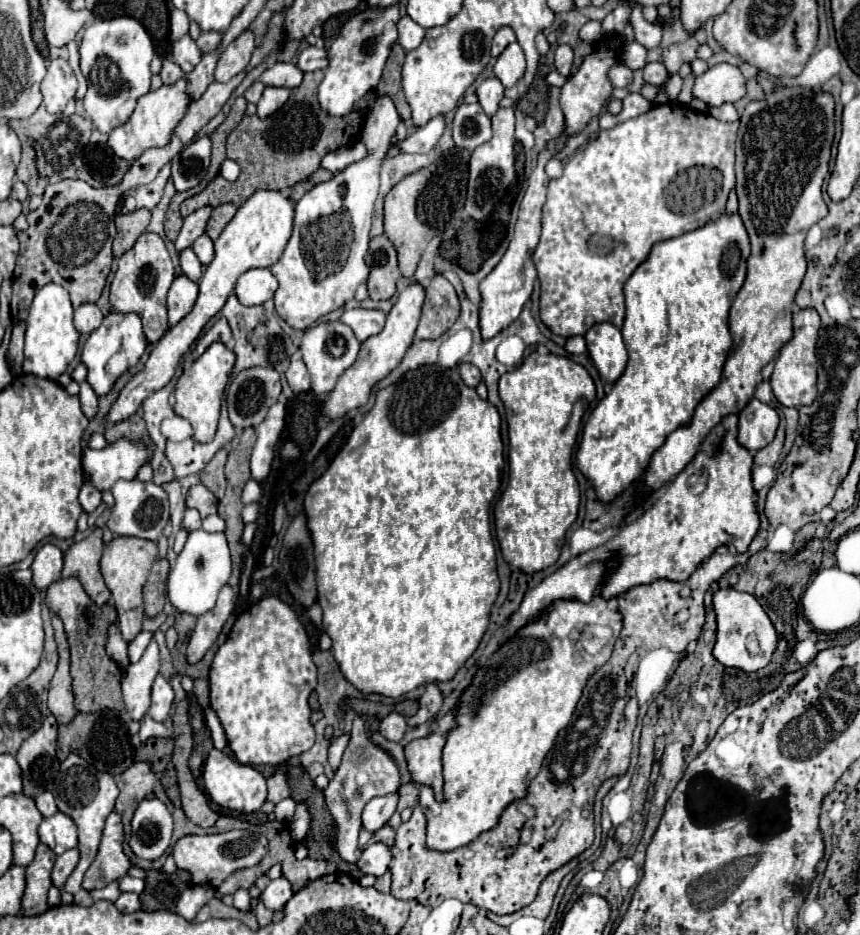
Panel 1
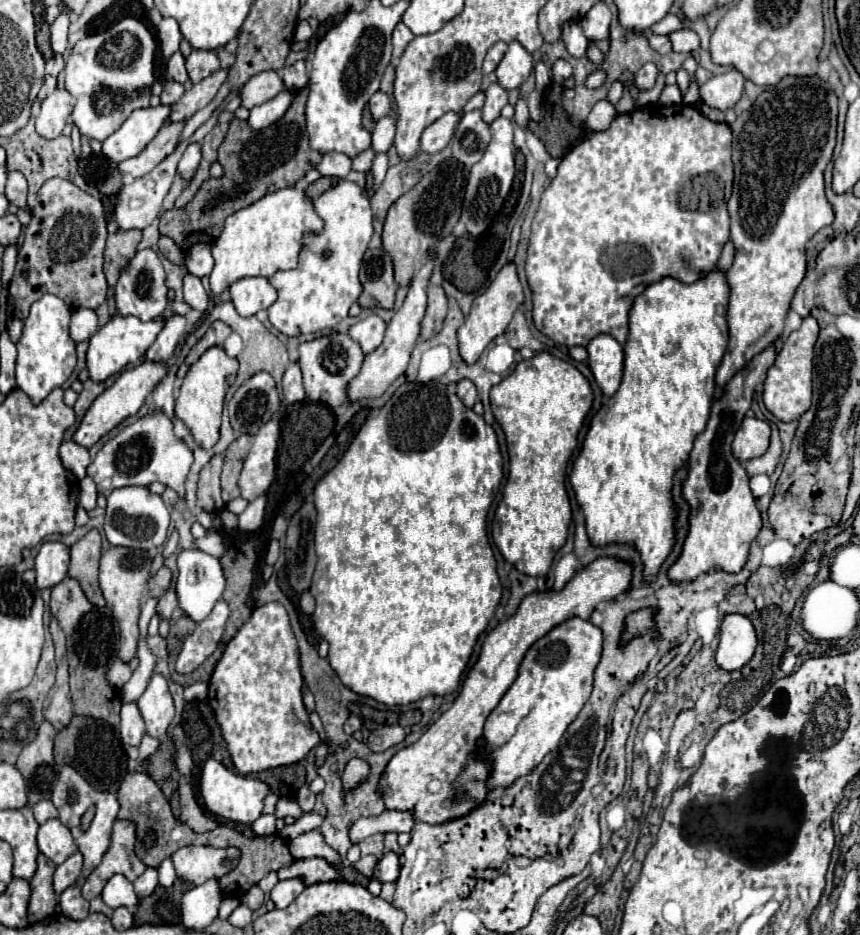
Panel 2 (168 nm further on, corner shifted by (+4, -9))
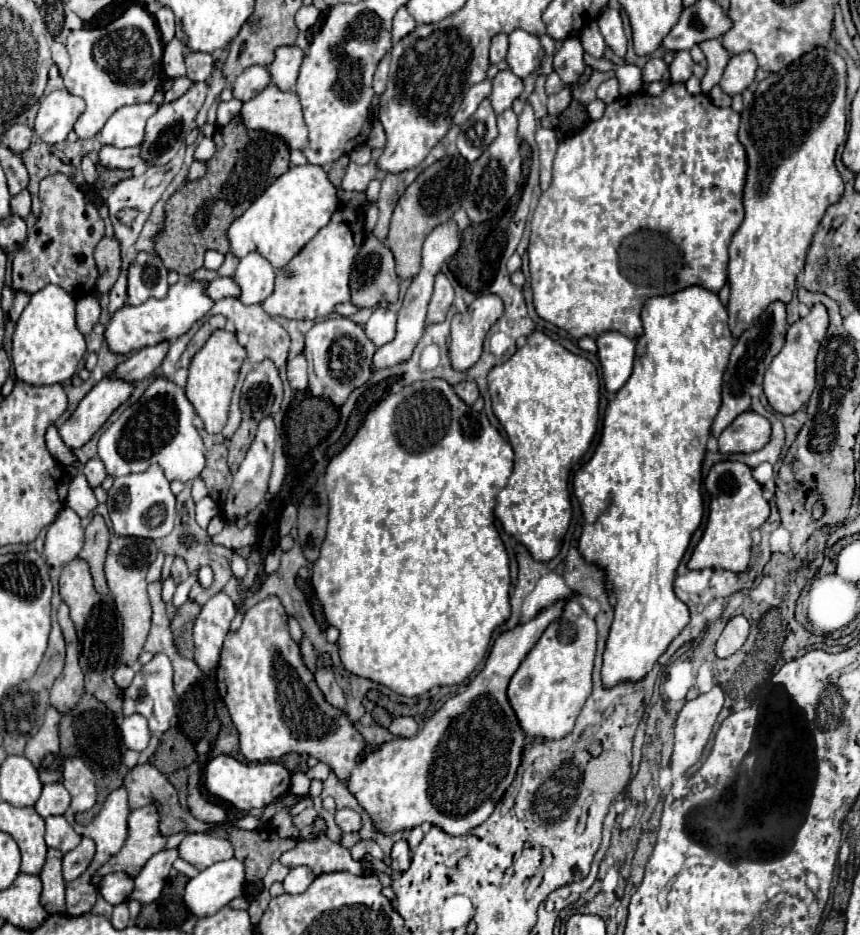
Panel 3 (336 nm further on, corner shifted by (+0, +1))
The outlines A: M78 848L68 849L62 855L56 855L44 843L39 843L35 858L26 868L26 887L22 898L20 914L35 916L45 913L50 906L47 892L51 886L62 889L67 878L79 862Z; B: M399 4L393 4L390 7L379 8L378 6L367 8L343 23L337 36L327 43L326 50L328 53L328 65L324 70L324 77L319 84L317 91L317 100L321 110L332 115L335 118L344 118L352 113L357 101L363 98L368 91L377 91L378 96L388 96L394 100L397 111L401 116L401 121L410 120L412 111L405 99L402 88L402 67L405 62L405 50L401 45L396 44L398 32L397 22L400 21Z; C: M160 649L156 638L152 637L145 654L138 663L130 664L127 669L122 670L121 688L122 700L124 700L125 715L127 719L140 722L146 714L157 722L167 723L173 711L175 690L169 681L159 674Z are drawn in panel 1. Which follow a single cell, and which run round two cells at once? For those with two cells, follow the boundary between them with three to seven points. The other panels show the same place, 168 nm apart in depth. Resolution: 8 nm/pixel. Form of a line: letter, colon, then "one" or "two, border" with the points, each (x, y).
A: two, border (57, 856), (50, 872), (50, 880), (53, 885)
B: two, border (396, 44), (390, 50), (384, 62), (376, 89)
C: two, border (158, 673), (151, 685), (148, 713)

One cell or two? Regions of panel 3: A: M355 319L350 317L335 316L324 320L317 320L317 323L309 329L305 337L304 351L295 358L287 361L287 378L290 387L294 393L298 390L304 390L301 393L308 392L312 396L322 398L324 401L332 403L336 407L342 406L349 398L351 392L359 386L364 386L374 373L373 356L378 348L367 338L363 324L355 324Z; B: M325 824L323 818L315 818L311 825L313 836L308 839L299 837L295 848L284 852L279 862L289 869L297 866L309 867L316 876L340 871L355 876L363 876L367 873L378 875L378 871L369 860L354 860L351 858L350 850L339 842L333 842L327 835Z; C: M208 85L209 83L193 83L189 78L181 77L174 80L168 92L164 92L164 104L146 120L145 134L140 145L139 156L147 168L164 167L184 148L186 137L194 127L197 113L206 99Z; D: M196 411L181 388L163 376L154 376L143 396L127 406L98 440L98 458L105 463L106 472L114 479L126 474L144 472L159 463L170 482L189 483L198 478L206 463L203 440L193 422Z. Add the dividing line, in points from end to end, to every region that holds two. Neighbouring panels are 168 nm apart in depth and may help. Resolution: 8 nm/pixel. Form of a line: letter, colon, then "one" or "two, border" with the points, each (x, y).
A: two, border (302, 353), (307, 363), (307, 391)
B: one
C: two, border (194, 83), (177, 99), (164, 103)
D: one

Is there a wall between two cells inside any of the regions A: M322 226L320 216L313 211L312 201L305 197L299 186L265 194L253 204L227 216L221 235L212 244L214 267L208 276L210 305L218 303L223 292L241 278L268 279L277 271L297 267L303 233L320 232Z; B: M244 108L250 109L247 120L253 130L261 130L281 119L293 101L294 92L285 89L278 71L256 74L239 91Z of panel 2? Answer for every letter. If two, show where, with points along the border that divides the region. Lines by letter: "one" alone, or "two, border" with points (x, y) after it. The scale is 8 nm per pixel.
A: one
B: two, border (285, 89), (267, 99), (249, 108)

